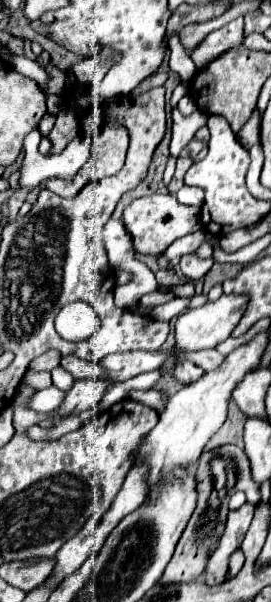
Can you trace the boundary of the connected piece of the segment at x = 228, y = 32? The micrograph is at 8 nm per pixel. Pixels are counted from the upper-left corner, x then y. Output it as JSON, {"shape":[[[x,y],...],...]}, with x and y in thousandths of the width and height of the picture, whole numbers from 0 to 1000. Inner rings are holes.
{"shape":[[[882,27],[871,33],[841,37],[834,43],[775,53],[731,80],[708,83],[701,96],[716,100],[723,113],[753,113],[768,100],[790,100],[819,86],[849,80],[878,80],[900,70],[900,28]]]}

